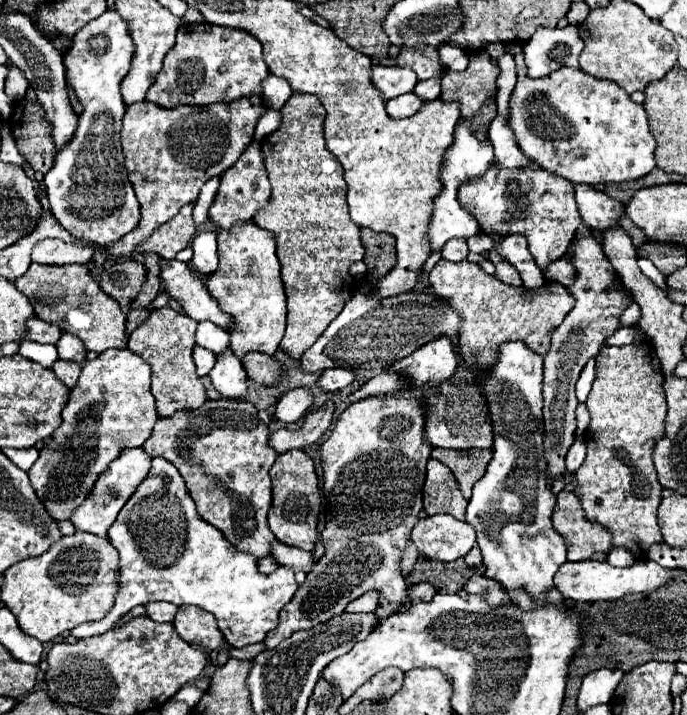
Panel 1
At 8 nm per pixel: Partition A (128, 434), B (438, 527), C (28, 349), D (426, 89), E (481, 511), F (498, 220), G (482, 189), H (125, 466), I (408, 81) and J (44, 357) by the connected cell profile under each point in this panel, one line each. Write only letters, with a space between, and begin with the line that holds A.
A
B
C J
D
E
F G
H
I

